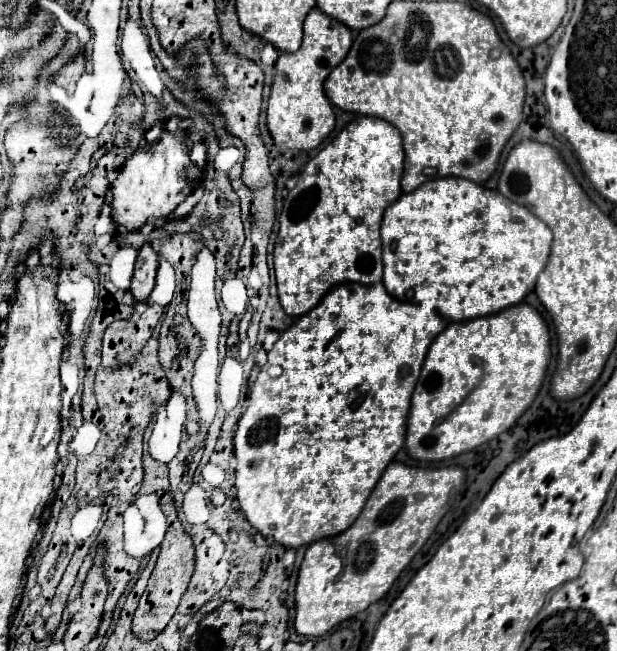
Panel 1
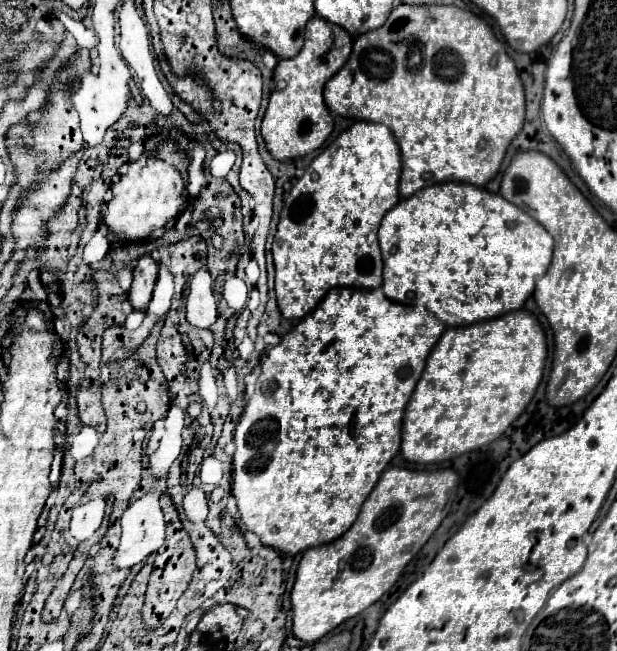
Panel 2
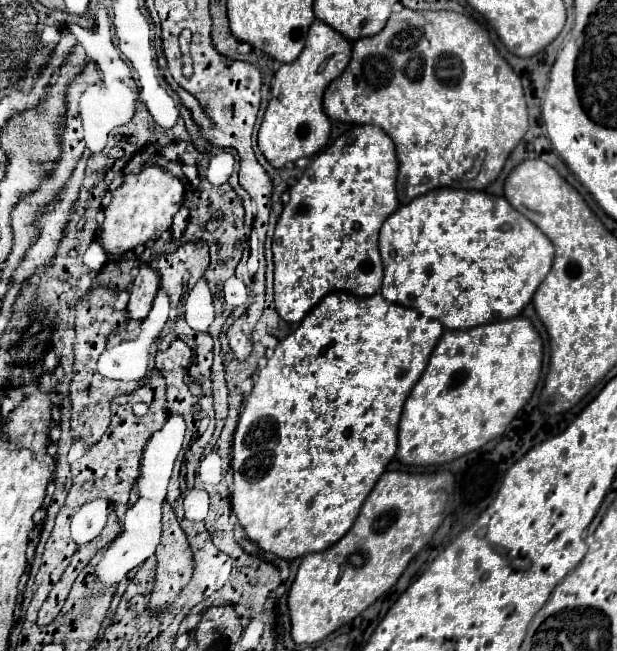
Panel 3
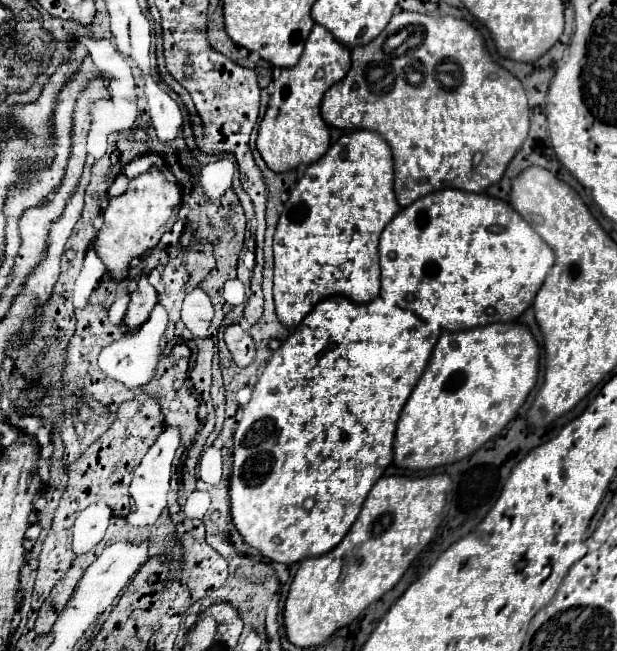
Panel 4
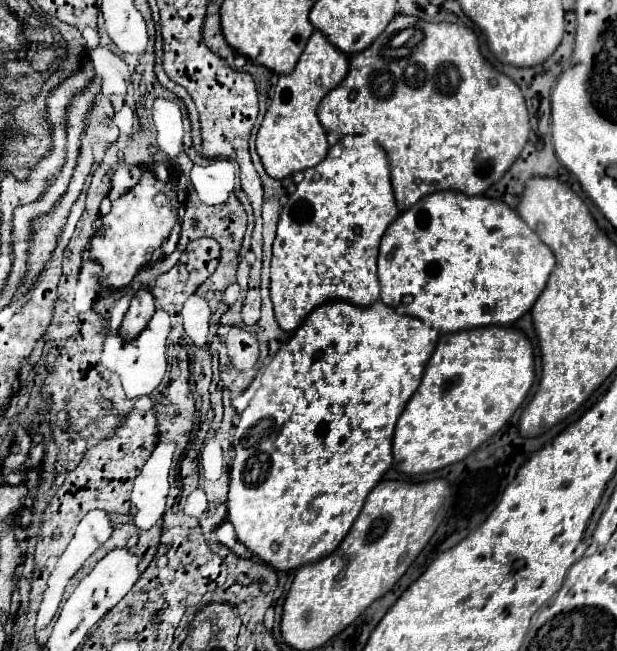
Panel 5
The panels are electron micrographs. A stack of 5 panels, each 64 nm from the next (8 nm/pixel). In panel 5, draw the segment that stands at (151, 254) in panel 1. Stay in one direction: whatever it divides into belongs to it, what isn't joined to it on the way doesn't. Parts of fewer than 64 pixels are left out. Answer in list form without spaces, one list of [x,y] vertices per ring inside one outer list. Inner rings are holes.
[[[142,286],[130,300],[130,308],[128,308],[128,312],[122,320],[122,326],[120,326],[120,336],[124,340],[138,336],[146,328],[154,310],[156,310],[156,300],[154,300],[150,288]]]

